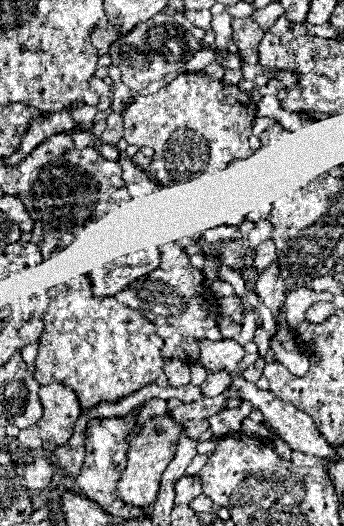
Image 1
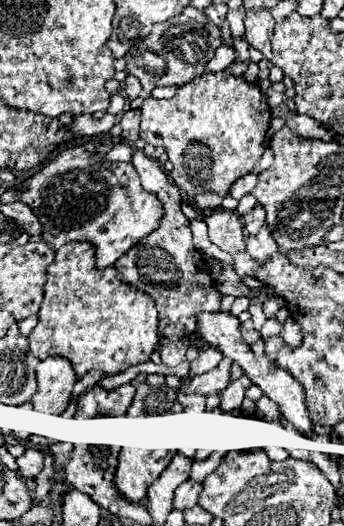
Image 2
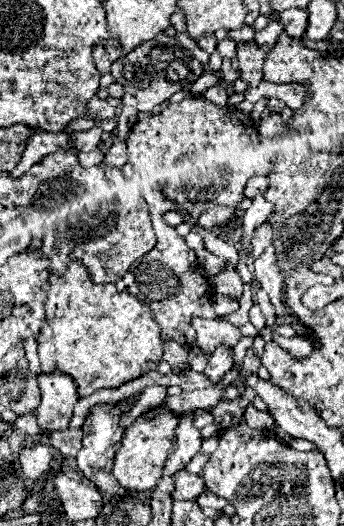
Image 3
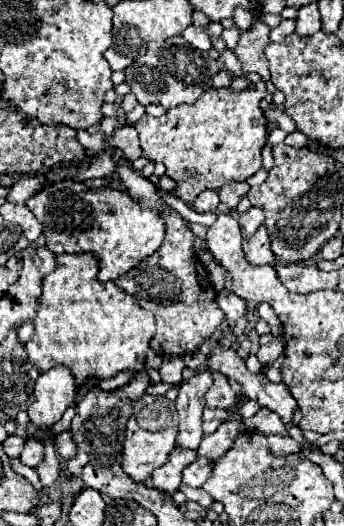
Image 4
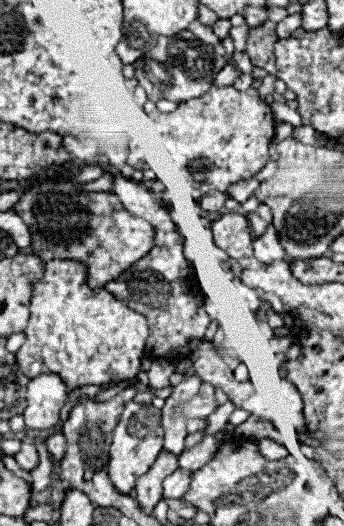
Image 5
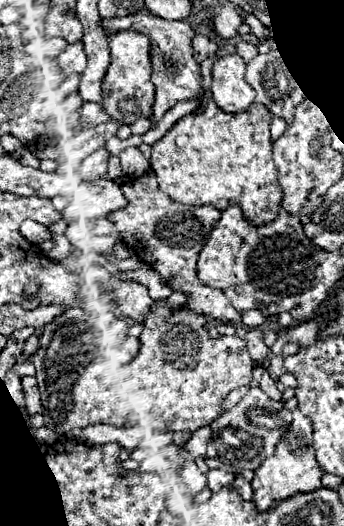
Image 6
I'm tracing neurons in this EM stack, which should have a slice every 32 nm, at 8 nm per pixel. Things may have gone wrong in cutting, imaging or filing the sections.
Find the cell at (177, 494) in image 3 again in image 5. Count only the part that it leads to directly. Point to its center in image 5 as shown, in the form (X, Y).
(174, 487)

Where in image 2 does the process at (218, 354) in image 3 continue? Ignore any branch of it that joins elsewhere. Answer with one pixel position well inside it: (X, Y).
(209, 358)

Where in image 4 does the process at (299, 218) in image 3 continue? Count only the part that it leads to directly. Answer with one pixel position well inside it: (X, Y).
(303, 199)

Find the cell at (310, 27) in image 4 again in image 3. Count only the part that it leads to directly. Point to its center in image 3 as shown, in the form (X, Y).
(295, 22)

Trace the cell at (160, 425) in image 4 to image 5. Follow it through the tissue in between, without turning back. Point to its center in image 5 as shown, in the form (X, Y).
(138, 439)

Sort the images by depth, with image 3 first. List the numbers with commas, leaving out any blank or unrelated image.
3, 1, 6, 2, 5, 4

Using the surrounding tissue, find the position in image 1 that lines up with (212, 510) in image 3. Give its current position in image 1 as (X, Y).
(207, 515)

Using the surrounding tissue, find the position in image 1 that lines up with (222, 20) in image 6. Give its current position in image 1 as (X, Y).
(43, 475)

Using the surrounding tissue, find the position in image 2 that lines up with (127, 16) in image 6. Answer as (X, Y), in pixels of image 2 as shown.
(118, 514)

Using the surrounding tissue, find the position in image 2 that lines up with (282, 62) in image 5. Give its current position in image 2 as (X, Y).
(278, 47)

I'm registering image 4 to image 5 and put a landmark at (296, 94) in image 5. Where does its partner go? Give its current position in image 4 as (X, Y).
(288, 99)

